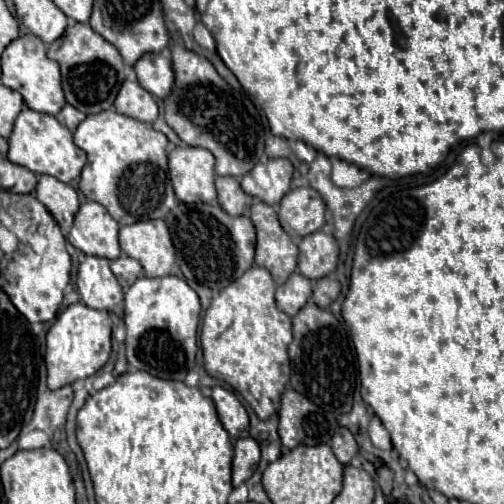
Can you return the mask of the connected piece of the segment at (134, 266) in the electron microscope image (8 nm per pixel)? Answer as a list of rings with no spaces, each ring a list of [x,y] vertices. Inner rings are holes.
[[[126,255],[114,259],[110,263],[110,267],[112,267],[112,273],[116,275],[116,279],[118,279],[118,283],[122,285],[124,291],[142,275],[142,265],[136,259],[126,257]]]

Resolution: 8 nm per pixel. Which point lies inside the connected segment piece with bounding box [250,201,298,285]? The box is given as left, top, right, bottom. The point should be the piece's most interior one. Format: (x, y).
(275, 250)

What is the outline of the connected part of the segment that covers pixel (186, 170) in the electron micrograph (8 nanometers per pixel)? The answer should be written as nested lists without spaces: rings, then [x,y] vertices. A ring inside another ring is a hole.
[[[176,147],[170,151],[170,179],[182,203],[210,203],[216,199],[214,155],[202,147]]]

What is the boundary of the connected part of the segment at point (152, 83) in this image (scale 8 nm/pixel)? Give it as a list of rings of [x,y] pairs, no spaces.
[[[148,53],[134,65],[134,71],[138,75],[138,83],[152,95],[160,99],[170,95],[174,85],[174,69],[168,57],[162,53]]]

